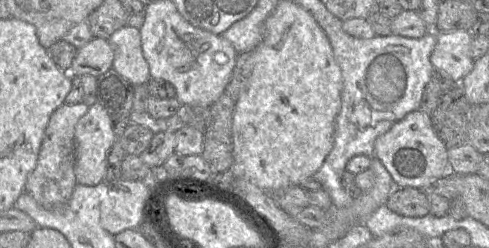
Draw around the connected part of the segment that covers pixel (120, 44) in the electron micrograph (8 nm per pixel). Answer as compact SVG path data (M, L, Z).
M126 25L116 30L108 41L114 51L112 68L133 85L147 84L151 76L149 65L143 55L139 29Z

